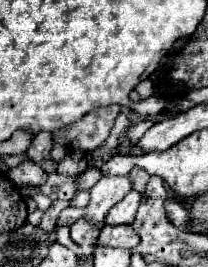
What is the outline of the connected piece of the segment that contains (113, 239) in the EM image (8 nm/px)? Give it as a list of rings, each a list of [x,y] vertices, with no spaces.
[[[104,225],[96,245],[134,249],[138,245],[138,235],[132,225]]]

